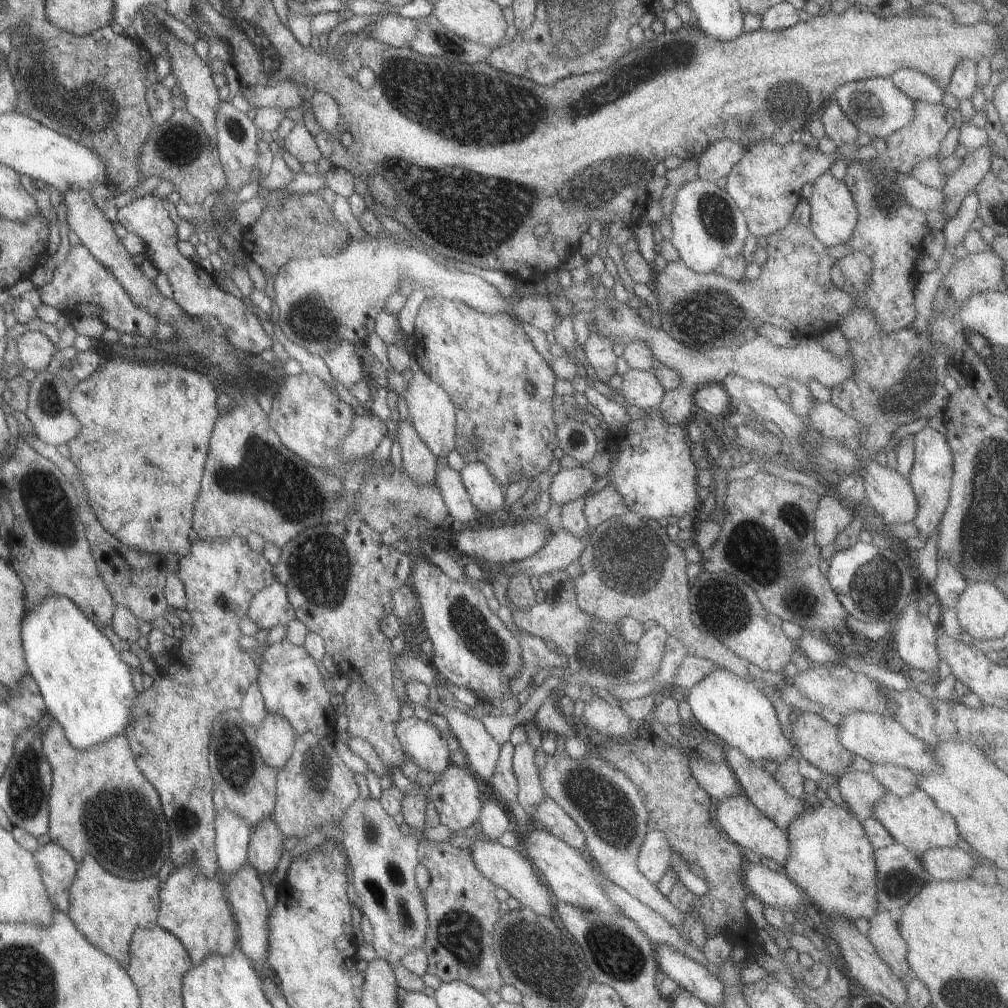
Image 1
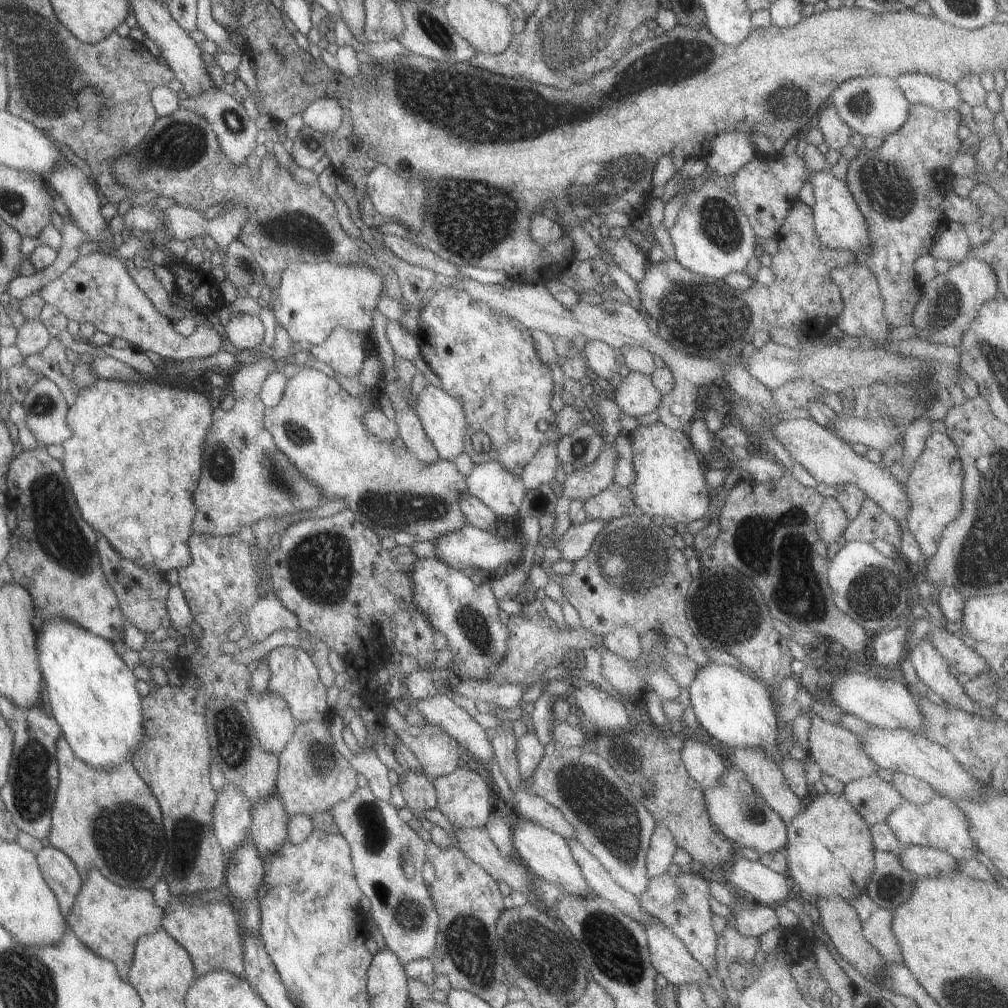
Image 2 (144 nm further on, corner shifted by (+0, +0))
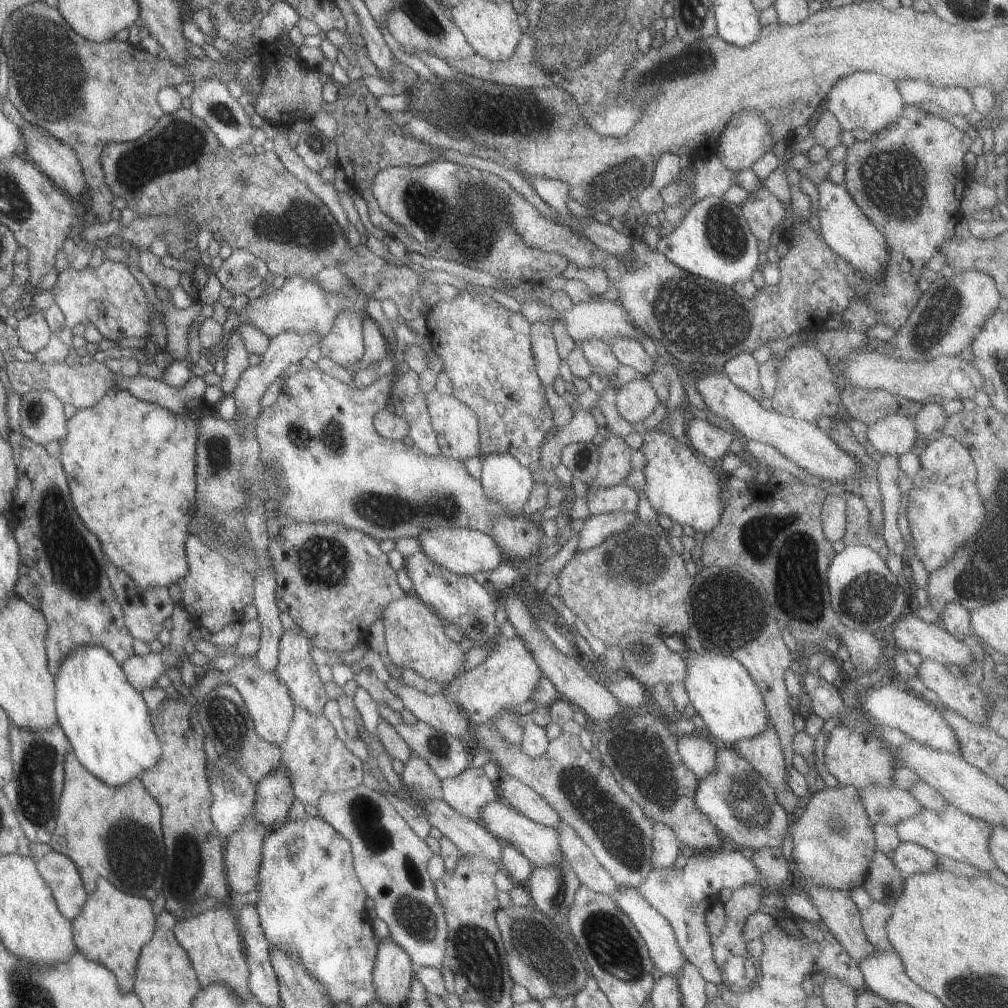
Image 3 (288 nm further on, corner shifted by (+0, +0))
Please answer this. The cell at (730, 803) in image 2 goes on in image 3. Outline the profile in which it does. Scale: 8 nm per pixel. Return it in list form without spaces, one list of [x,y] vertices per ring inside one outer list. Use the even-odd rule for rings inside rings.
[[[731,748],[717,750],[715,770],[699,780],[695,790],[695,806],[707,816],[721,836],[729,836],[729,840],[741,850],[751,848],[757,852],[763,848],[779,848],[791,822],[791,816],[777,804],[769,784]]]

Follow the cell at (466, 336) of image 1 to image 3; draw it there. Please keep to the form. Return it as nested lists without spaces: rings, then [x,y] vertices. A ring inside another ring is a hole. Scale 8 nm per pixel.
[[[457,288],[451,300],[439,298],[435,306],[425,314],[425,340],[429,342],[429,356],[441,360],[441,372],[451,382],[451,396],[467,406],[475,420],[479,432],[477,458],[509,454],[517,464],[533,472],[537,468],[539,446],[547,440],[551,432],[553,414],[545,404],[545,388],[535,374],[535,362],[531,354],[531,324],[515,312],[501,308],[495,300],[485,294],[475,294],[465,288]]]

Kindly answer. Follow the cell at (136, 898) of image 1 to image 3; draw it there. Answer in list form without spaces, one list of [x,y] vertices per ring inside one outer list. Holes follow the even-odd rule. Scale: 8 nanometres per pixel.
[[[97,878],[95,888],[87,892],[77,916],[71,920],[73,946],[85,958],[109,968],[117,980],[119,990],[133,992],[133,974],[135,974],[137,956],[141,946],[149,942],[155,924],[157,924],[157,916],[155,912],[151,912],[149,900],[121,892],[103,878]]]

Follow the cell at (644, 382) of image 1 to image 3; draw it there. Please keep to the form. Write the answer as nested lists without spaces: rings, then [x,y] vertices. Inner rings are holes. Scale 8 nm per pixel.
[[[637,376],[635,380],[623,384],[621,388],[615,388],[615,408],[617,414],[627,420],[629,424],[643,422],[653,414],[653,408],[659,406],[659,400],[655,392],[651,390],[647,378]]]

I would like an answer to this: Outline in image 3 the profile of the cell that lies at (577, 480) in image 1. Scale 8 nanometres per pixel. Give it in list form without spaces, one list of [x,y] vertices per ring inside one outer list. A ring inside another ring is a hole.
[[[607,436],[605,442],[599,444],[597,460],[595,460],[595,474],[589,478],[589,482],[583,482],[585,492],[589,490],[601,490],[609,486],[623,484],[623,478],[633,468],[629,466],[633,450],[629,450],[623,442],[623,438]]]

